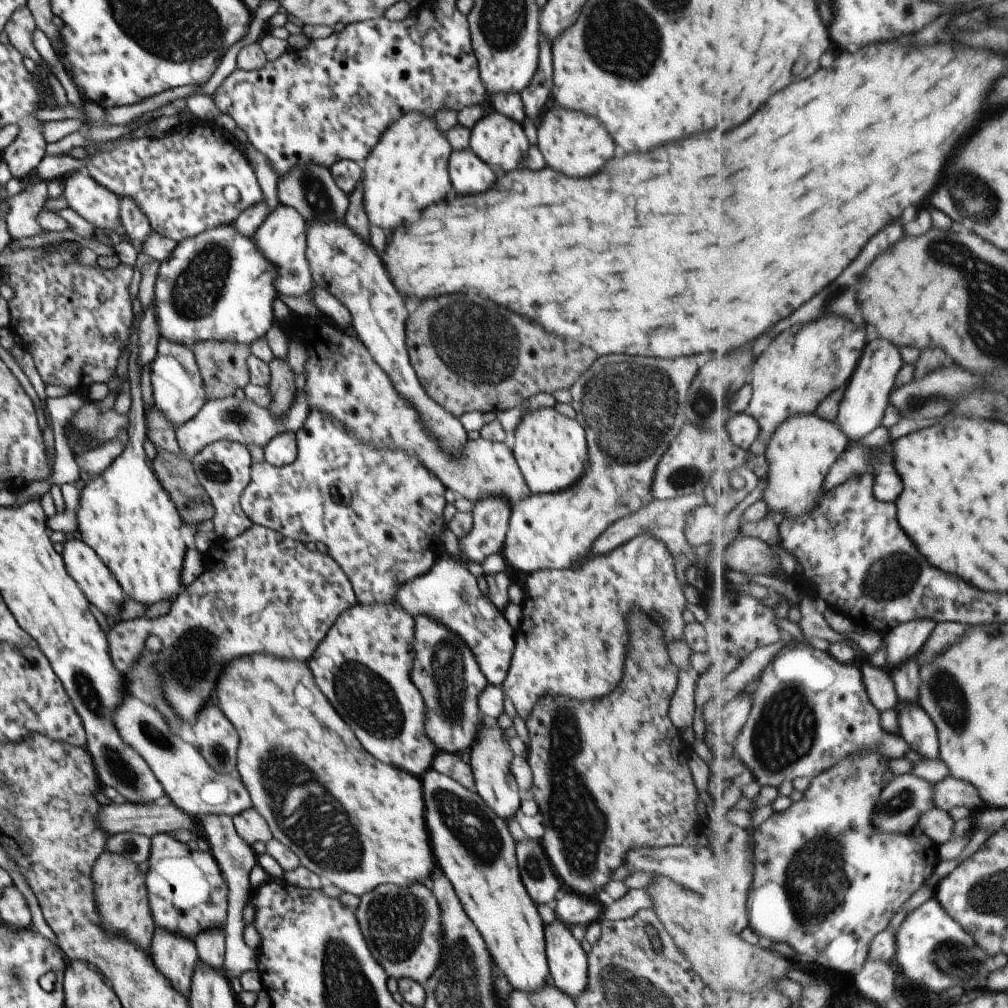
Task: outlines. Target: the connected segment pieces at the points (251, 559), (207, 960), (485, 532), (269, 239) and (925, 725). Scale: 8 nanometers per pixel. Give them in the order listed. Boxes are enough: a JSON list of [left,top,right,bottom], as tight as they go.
[[106,525,356,723],[194,927,224,970],[455,495,510,569],[252,205,314,298],[899,702,940,759]]

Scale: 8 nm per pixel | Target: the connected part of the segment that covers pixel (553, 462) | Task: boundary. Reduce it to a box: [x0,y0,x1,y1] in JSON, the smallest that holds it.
[511,407,588,493]

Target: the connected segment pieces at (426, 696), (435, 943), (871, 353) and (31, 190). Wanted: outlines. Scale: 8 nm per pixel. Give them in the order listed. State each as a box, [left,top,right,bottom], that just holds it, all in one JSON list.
[[411,614,488,756],[354,881,444,985],[835,338,904,440],[5,180,46,239]]

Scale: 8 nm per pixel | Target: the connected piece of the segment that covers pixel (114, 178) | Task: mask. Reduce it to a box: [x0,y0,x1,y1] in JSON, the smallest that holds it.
[83,120,262,243]

